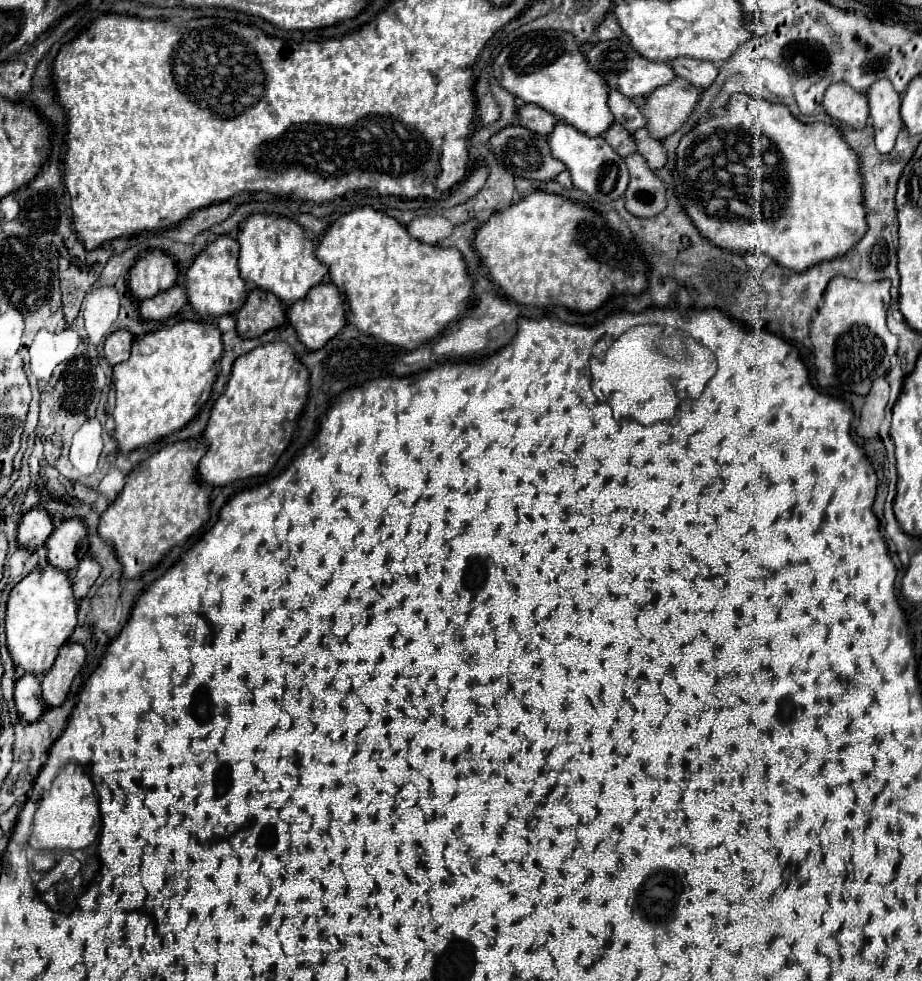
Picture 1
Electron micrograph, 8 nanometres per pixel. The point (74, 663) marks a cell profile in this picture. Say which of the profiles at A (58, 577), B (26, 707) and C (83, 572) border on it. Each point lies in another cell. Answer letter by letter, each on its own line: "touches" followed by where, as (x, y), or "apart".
A: touches (55, 658)
B: touches (41, 691)
C: apart

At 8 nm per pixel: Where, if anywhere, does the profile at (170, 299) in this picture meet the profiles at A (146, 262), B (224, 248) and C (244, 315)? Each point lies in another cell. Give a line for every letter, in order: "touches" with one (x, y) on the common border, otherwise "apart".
A: touches (158, 293)
B: touches (186, 293)
C: apart

